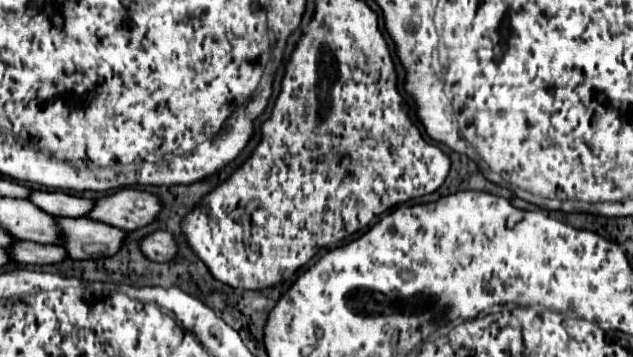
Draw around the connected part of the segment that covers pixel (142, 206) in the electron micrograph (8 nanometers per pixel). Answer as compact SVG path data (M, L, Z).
M121 189L113 195L93 199L89 219L101 221L123 231L135 231L151 223L161 211L161 203L153 193L137 189Z

